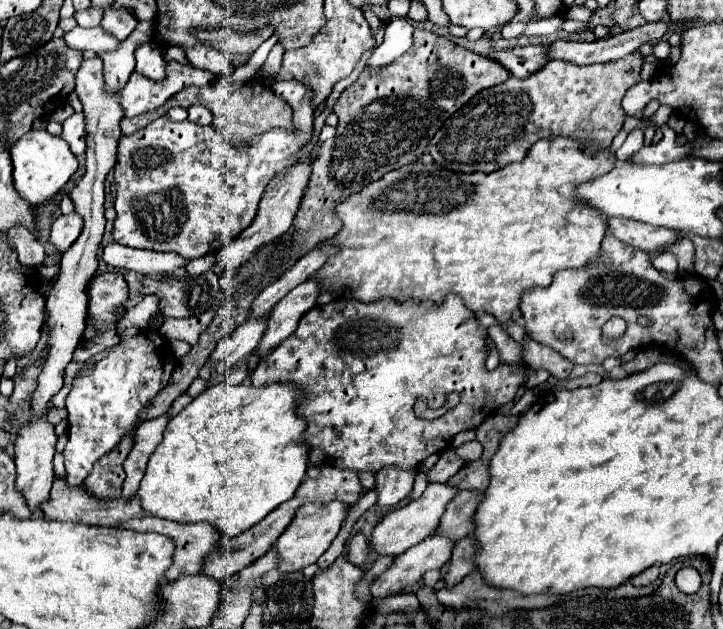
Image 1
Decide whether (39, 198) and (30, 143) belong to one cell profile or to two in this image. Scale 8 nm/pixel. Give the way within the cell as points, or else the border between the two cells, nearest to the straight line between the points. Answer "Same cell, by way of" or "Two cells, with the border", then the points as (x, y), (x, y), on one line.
Same cell, by way of (36, 188)

